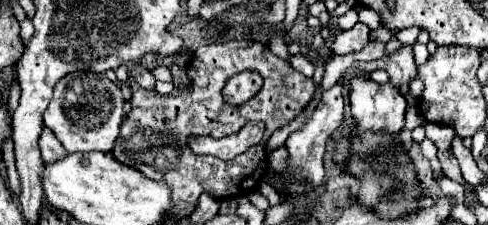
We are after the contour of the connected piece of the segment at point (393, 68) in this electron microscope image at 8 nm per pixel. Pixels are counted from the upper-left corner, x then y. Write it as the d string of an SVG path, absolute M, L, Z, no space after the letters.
M405 44L399 52L391 56L383 56L370 62L355 62L355 66L361 70L361 74L377 69L385 70L389 74L389 84L393 84L395 88L401 88L401 84L411 84L417 70L417 64L413 60L413 48L409 44Z

